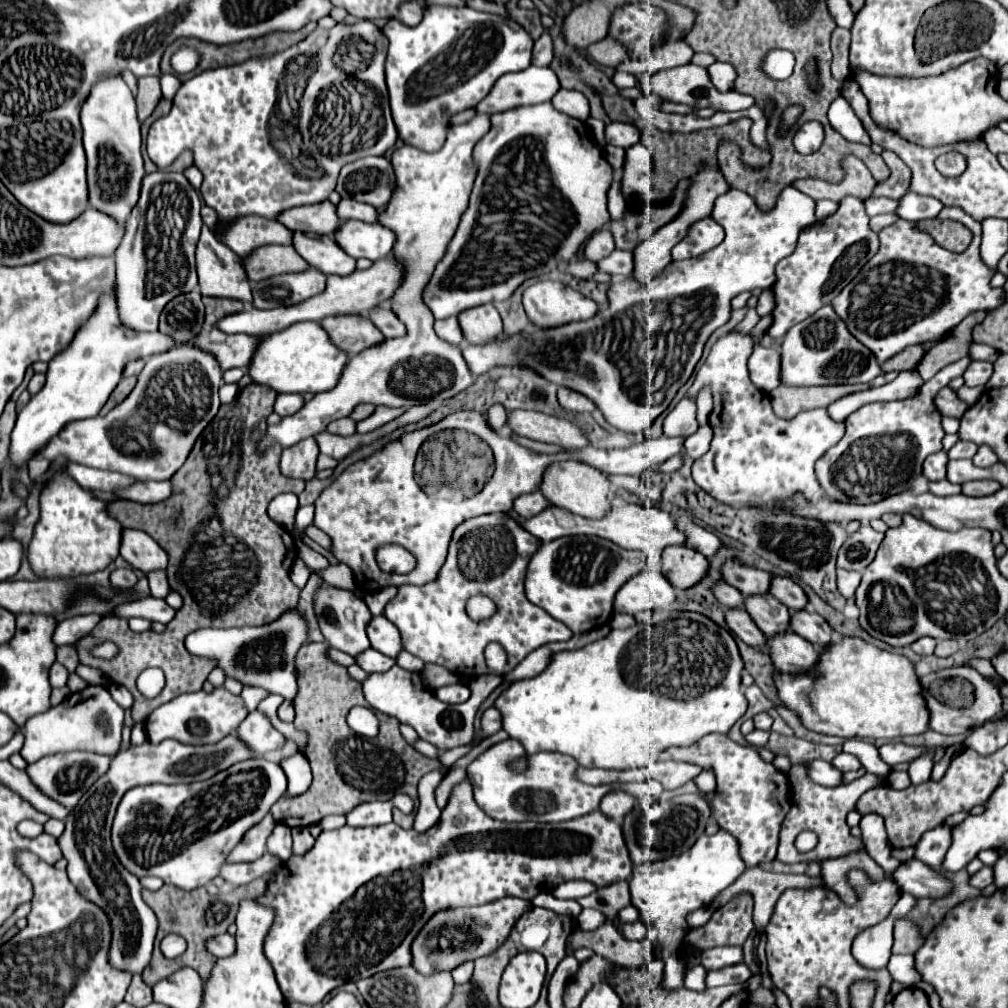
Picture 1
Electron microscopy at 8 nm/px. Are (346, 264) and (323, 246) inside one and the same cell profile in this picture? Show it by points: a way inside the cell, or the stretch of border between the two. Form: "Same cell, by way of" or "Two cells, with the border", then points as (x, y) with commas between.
Same cell, by way of (335, 256)

